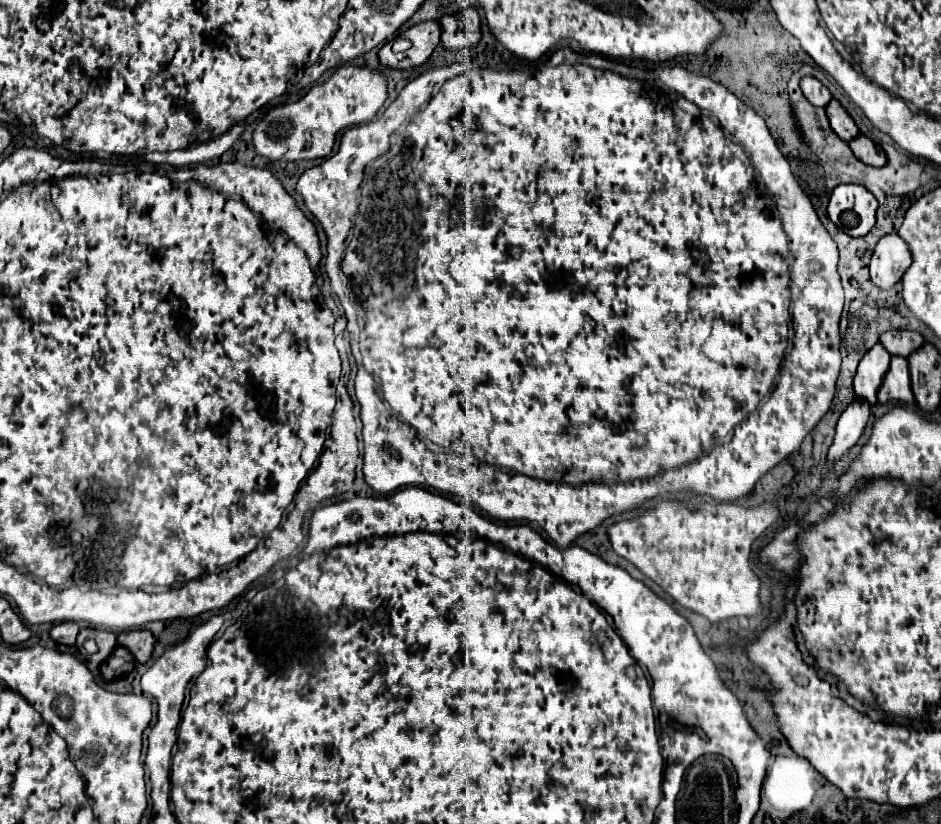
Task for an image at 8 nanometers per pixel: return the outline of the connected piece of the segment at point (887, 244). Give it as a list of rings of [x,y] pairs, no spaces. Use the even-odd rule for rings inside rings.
[[[888,234],[876,244],[870,262],[870,278],[880,290],[890,290],[902,280],[910,264],[912,258],[908,246],[900,240],[898,234]]]

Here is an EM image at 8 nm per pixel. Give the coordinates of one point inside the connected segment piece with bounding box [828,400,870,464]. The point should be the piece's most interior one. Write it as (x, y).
(853, 421)

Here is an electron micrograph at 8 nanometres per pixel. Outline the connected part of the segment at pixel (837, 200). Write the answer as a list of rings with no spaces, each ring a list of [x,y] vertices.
[[[840,184],[832,190],[828,216],[848,236],[866,236],[876,222],[878,202],[864,186]]]

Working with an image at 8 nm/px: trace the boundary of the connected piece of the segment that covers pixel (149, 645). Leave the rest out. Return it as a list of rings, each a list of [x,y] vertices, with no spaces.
[[[126,630],[118,634],[118,644],[128,648],[140,664],[146,664],[152,658],[154,642],[156,638],[150,630]]]

